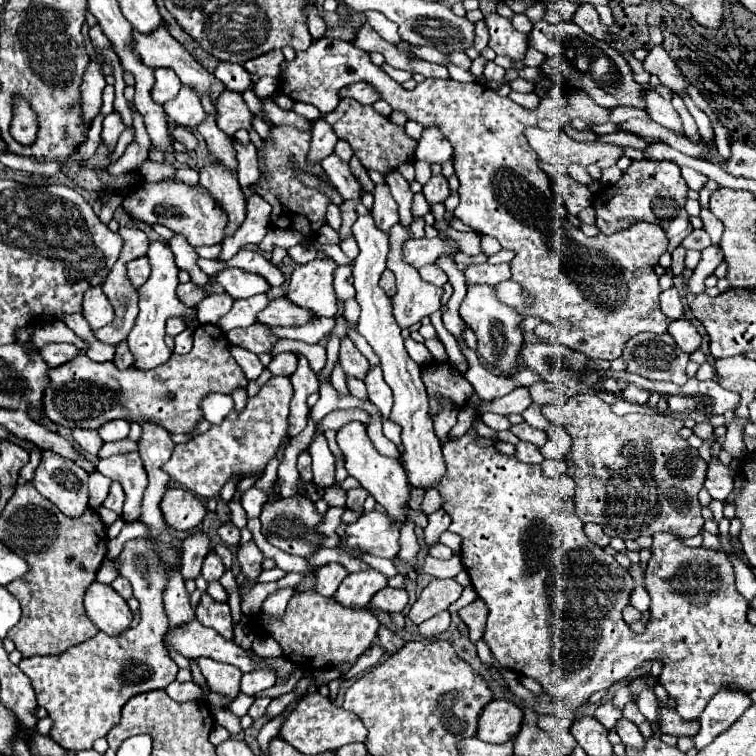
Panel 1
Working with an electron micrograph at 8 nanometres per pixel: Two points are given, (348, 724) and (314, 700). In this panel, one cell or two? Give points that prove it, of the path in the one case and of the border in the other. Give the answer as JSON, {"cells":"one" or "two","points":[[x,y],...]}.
{"cells":"one","points":[[347,721]]}

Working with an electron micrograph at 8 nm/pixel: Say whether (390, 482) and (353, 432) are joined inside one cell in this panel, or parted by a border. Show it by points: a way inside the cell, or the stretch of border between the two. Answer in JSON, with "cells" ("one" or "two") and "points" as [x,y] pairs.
{"cells":"one","points":[[376,475],[371,463]]}

